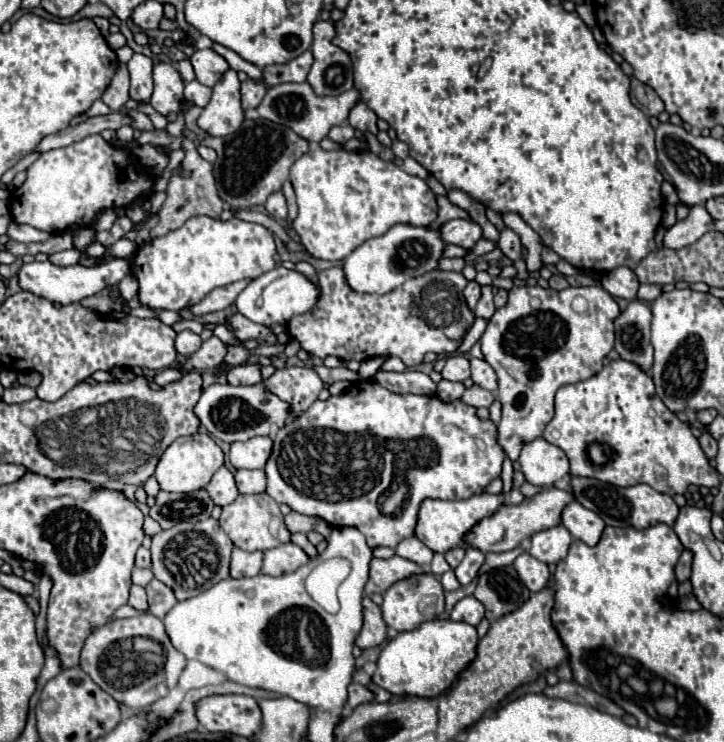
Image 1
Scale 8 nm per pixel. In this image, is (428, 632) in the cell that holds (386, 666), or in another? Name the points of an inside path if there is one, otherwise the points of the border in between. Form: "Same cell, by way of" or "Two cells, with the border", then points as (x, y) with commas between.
Same cell, by way of (404, 650)

